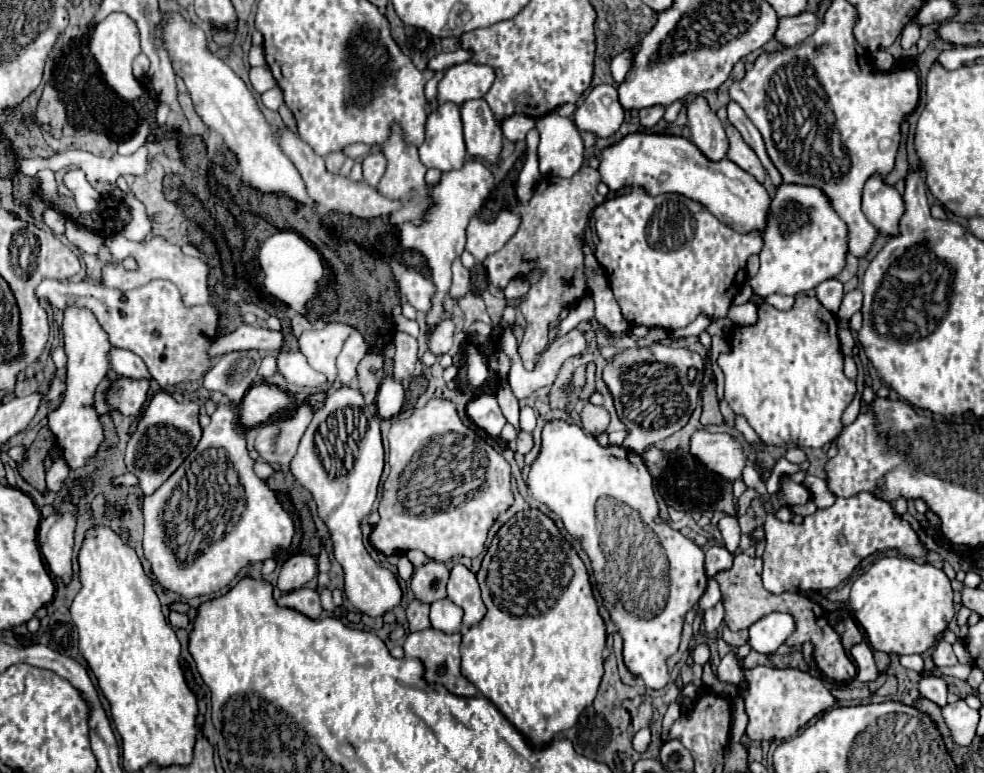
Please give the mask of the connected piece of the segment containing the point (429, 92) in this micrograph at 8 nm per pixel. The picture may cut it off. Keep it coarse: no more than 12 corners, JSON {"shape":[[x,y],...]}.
{"shape":[[444,70],[436,72],[425,85],[425,97],[429,103],[436,99],[437,83]]}

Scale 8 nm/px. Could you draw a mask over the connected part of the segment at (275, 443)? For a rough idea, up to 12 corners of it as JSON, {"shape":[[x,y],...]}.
{"shape":[[303,403],[259,425],[255,449],[269,465],[291,463],[311,417]]}

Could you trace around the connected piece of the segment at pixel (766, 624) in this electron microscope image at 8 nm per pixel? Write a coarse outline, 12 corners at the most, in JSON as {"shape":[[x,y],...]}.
{"shape":[[771,613],[749,627],[757,653],[777,651],[795,631],[789,613]]}

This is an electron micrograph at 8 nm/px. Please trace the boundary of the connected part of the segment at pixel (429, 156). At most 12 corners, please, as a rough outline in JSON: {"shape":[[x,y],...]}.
{"shape":[[437,105],[427,117],[419,157],[443,173],[463,167],[461,113]]}

